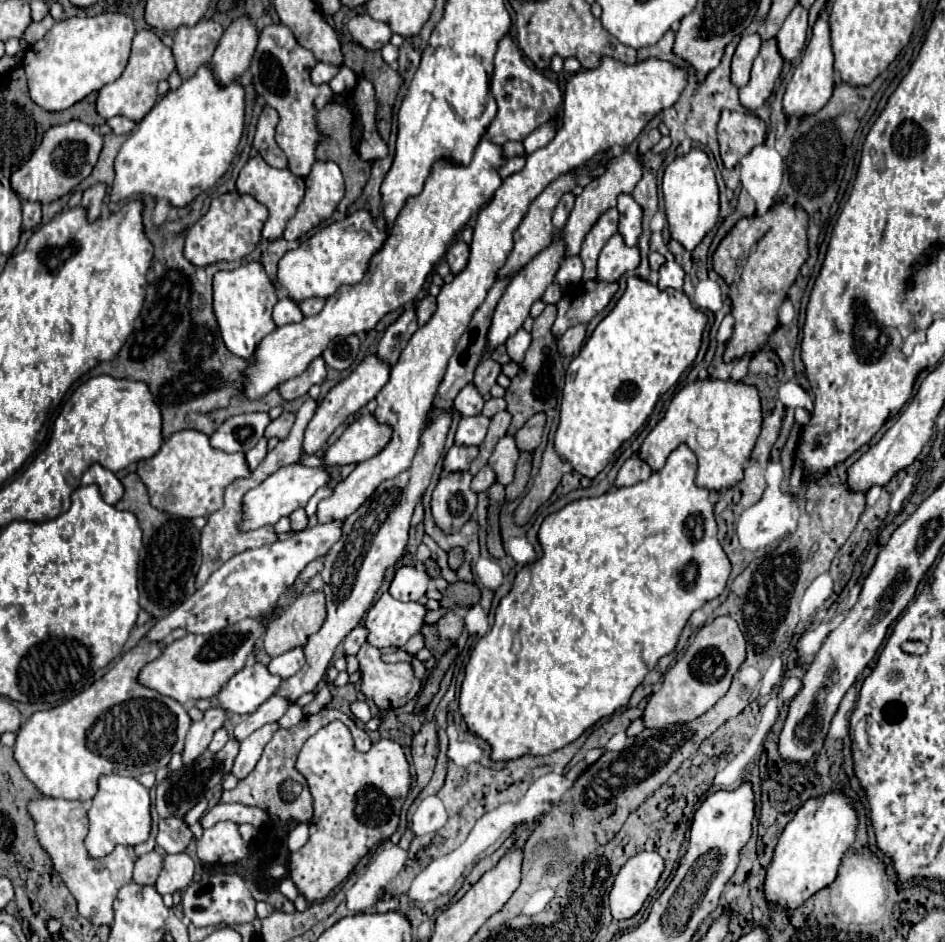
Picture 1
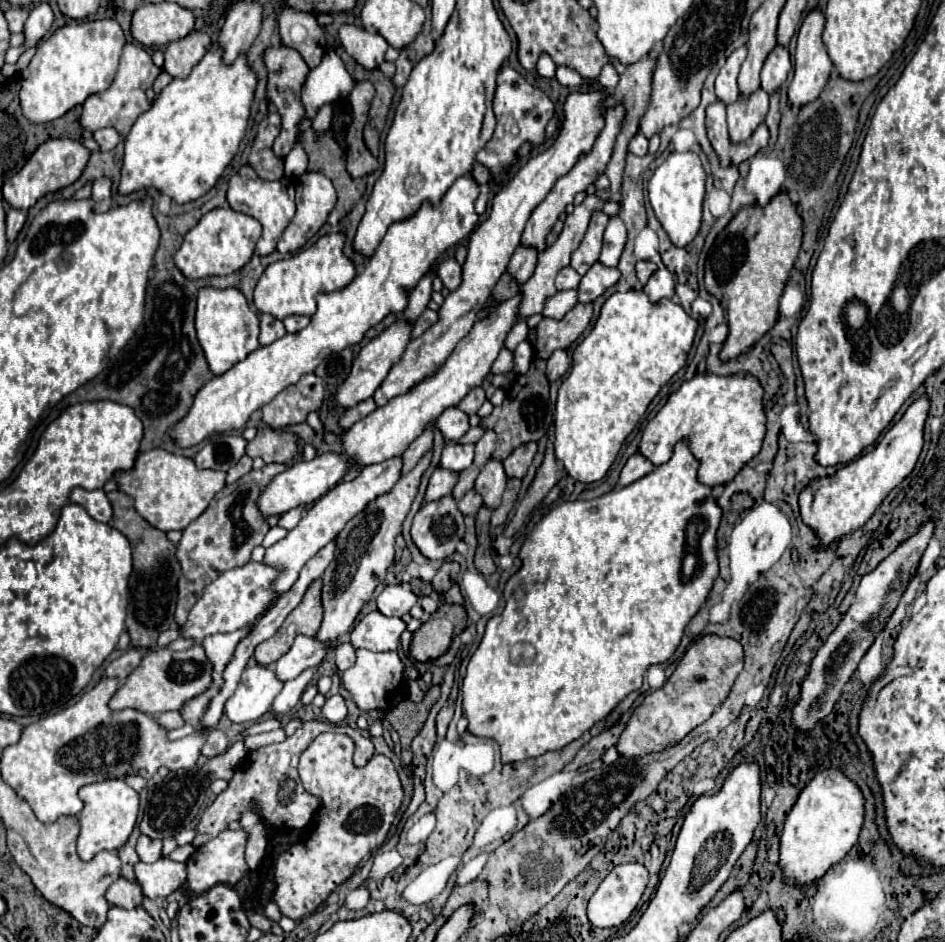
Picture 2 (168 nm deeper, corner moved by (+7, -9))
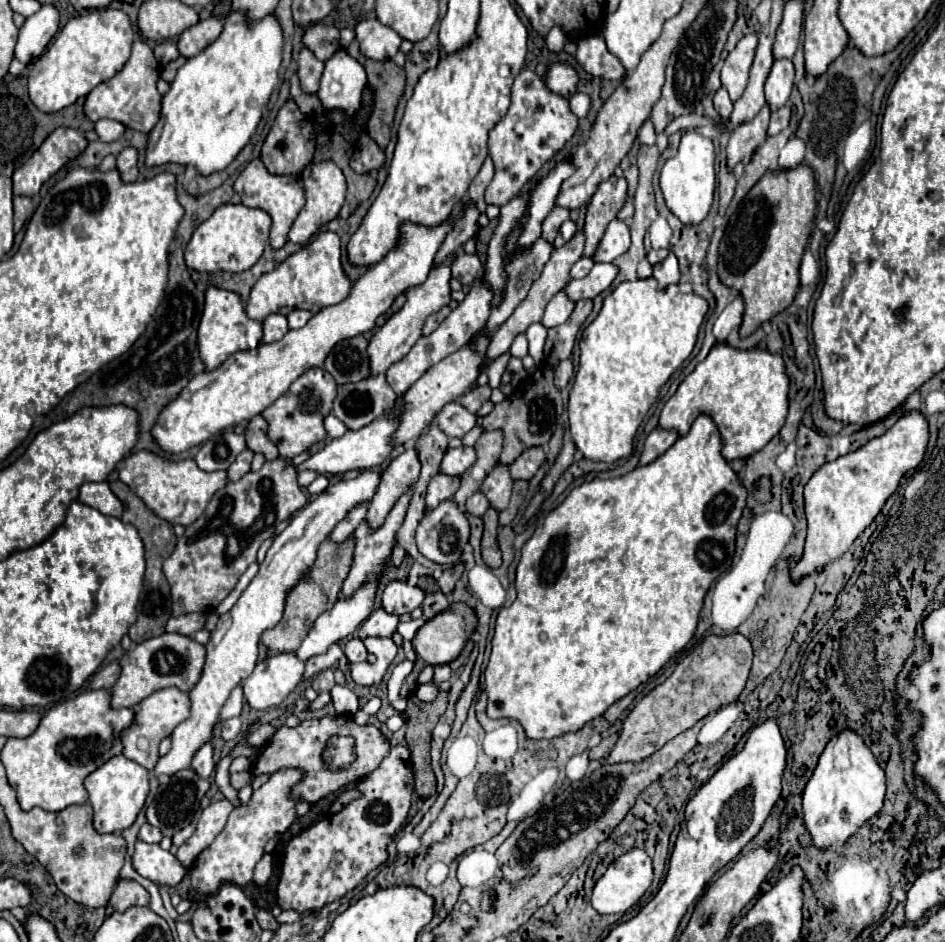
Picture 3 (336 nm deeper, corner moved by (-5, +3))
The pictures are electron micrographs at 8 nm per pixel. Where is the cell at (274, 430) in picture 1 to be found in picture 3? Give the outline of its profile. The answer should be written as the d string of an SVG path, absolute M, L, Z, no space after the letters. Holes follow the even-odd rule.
M263 416L251 418L245 430L245 438L247 438L247 448L253 452L263 452L267 460L275 460L279 456L277 446L267 438L267 424Z

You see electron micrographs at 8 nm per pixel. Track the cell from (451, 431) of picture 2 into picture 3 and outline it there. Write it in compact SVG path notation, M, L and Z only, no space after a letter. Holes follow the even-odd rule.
M449 402L447 406L443 406L443 410L437 414L435 420L447 436L459 436L459 438L463 438L477 422L475 414L471 414L459 402Z

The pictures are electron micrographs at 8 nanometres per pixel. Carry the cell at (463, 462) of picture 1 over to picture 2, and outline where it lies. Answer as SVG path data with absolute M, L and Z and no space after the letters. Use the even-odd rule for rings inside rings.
M435 468L435 472L429 478L429 486L427 486L427 492L425 492L425 502L449 496L455 482L457 482L457 472L445 472L445 468Z

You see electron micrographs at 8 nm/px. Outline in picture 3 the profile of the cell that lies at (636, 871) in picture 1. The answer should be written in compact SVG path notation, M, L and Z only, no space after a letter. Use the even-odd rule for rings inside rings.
M633 848L629 852L625 852L623 856L619 856L609 868L607 872L597 880L595 888L593 888L593 898L591 904L599 914L623 914L627 912L633 904L639 902L639 898L647 892L647 888L651 886L653 880L653 864L651 858L647 856L645 850L641 848Z

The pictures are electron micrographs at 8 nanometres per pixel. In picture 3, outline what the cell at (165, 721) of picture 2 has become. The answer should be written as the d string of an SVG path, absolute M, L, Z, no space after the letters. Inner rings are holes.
M177 688L157 690L143 702L135 706L135 722L125 730L123 734L123 756L141 764L147 770L153 770L159 760L159 742L175 730L177 724L181 724L189 716L189 696L187 692L181 692Z

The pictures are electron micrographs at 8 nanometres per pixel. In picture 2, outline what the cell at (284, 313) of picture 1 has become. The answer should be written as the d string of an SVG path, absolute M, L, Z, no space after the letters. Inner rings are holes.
M261 314L259 322L261 322L261 334L259 334L259 344L261 346L267 346L267 344L279 340L281 336L285 336L285 328L283 328L281 320L277 320L269 314Z

